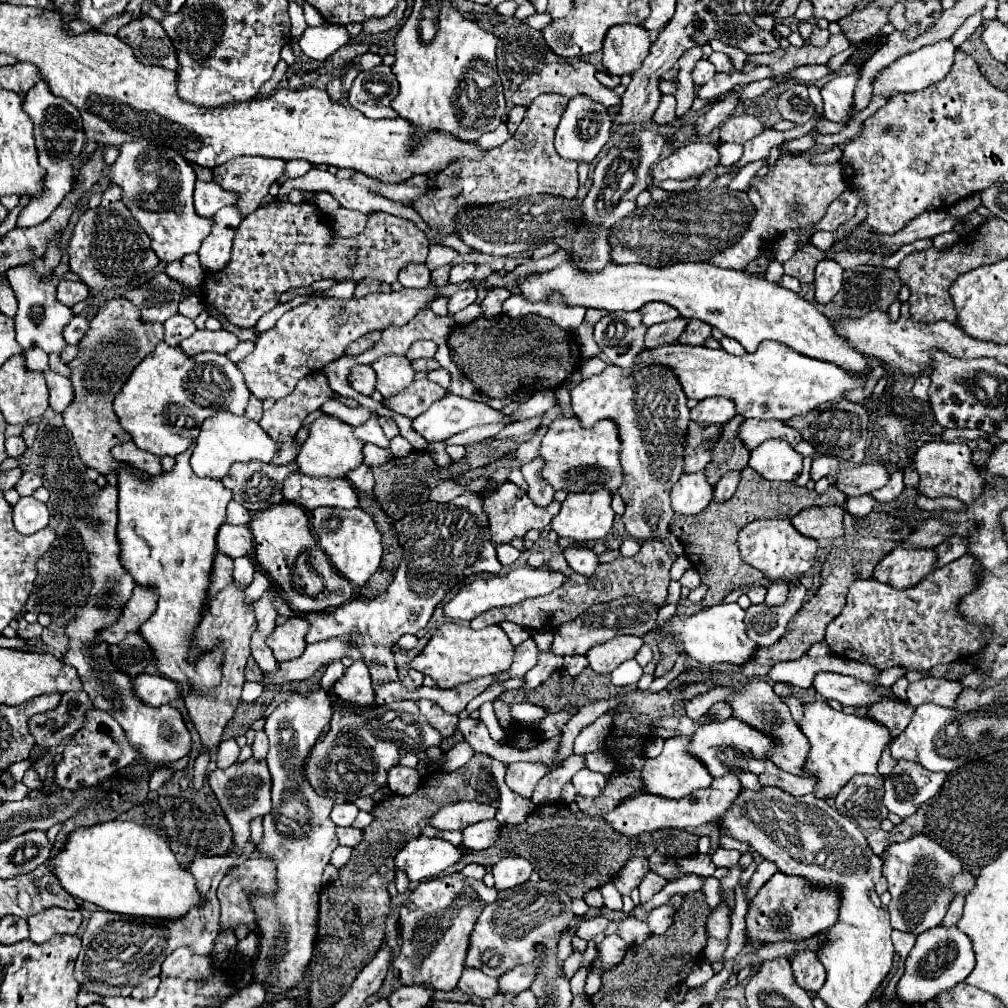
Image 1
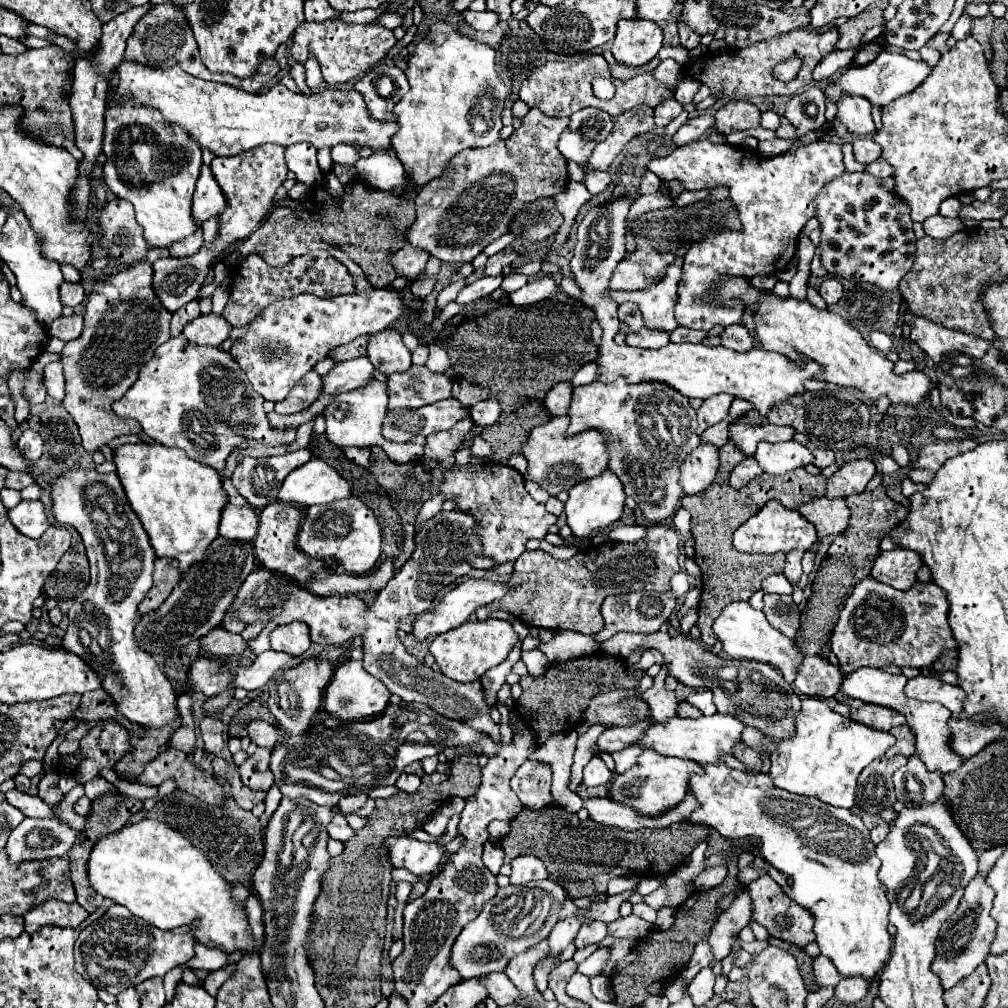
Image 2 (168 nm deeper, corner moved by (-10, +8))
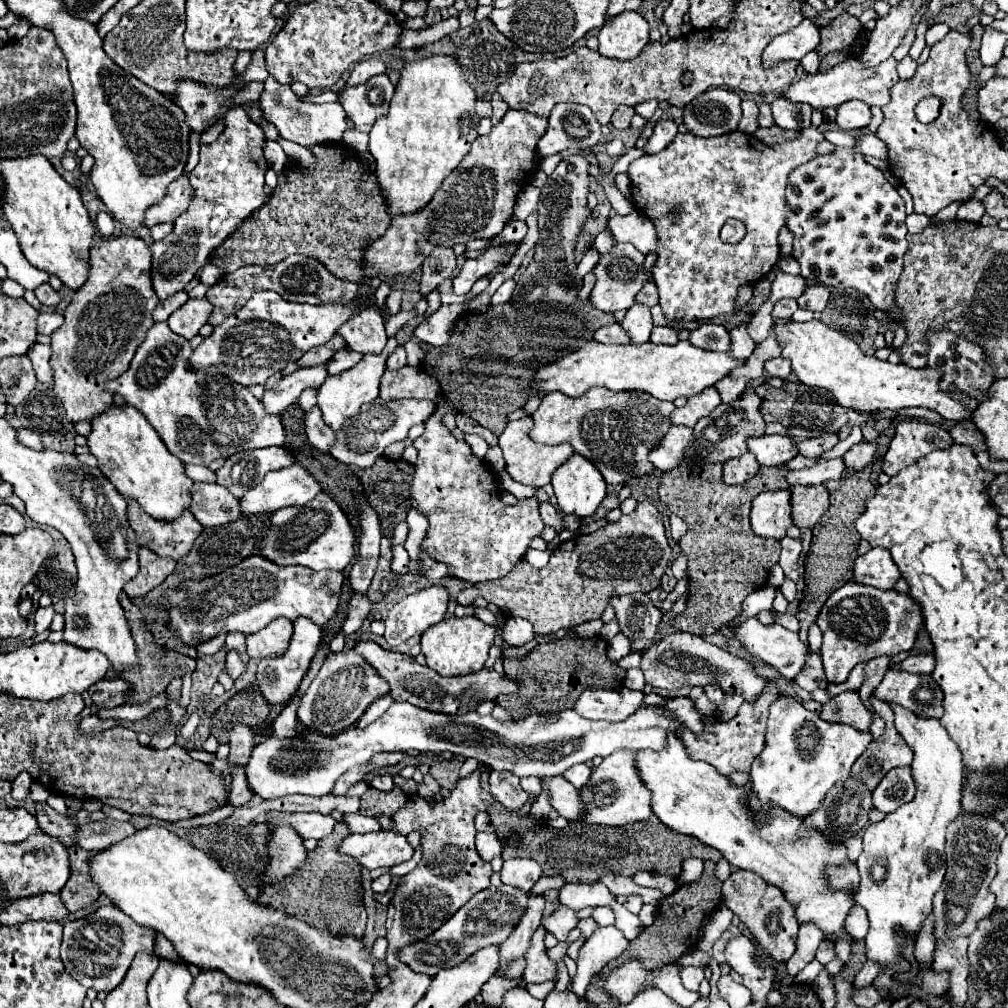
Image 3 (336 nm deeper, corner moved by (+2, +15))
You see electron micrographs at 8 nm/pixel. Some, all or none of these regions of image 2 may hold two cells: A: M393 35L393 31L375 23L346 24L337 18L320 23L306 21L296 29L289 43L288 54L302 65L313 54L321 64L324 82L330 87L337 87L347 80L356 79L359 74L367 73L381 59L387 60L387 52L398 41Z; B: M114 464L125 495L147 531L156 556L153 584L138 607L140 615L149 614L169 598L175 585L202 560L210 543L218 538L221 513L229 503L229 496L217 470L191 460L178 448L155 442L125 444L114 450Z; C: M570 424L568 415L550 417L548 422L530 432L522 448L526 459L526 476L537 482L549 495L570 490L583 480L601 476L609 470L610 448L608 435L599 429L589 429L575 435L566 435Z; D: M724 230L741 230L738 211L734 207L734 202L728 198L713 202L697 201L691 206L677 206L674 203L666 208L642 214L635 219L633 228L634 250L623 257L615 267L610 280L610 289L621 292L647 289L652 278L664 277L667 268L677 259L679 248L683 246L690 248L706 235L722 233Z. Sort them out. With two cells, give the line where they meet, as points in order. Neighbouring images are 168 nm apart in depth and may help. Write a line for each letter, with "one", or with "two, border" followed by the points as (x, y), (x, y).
A: one
B: two, border (156, 558), (172, 557), (177, 562), (178, 574), (181, 577)
C: one
D: one

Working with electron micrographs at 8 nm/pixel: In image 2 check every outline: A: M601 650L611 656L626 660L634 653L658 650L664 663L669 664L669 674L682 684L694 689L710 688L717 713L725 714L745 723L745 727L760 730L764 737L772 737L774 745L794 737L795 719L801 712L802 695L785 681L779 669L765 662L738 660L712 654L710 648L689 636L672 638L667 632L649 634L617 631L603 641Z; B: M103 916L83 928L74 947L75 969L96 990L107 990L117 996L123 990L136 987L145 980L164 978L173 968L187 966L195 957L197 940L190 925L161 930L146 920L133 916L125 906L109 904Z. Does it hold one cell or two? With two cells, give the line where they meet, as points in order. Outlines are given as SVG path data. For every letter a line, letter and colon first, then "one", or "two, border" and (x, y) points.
A: one
B: one

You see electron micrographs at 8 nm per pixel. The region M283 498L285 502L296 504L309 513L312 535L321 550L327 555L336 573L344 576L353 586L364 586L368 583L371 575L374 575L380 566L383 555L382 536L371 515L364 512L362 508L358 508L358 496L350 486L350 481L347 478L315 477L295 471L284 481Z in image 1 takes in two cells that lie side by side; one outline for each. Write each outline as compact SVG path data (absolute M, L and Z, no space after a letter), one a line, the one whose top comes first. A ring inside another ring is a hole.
M295 471L283 484L283 498L284 501L290 504L296 504L307 513L312 512L321 506L343 508L349 510L353 507L358 507L358 496L350 486L350 481L347 478L327 478L315 477L304 474L301 471Z
M321 506L309 513L310 529L333 569L353 586L364 586L379 569L383 555L382 536L370 514L362 508L349 510Z

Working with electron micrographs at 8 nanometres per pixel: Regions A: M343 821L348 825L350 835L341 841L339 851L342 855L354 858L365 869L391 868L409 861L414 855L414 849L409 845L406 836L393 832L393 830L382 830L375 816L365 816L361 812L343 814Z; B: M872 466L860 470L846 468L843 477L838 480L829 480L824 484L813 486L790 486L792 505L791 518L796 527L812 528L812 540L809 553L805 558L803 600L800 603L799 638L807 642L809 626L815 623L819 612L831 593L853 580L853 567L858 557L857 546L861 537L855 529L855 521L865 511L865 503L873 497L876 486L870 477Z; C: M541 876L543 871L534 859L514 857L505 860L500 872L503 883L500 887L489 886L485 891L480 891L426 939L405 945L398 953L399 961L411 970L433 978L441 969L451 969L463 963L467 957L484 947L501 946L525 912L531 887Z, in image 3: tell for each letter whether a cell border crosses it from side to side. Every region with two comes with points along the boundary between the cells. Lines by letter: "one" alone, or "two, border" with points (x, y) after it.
A: two, border (381, 830), (365, 832), (350, 834)
B: two, border (824, 483), (829, 494), (829, 505), (817, 523), (811, 527)
C: two, border (503, 884), (510, 884), (528, 892)

